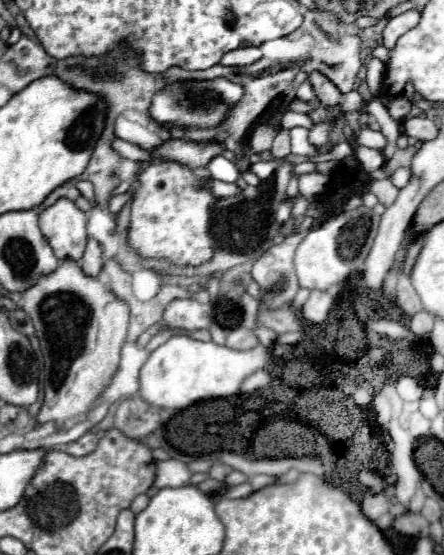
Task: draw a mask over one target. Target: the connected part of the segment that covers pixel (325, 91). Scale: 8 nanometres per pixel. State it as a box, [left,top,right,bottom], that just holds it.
[308,71,342,107]

